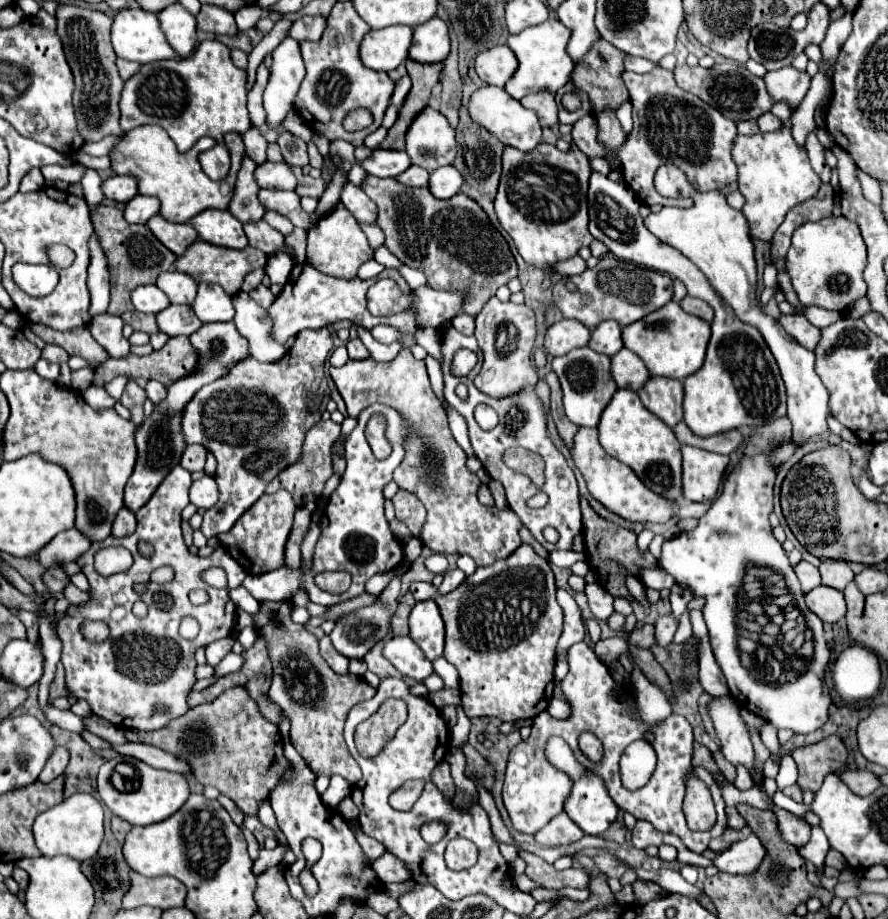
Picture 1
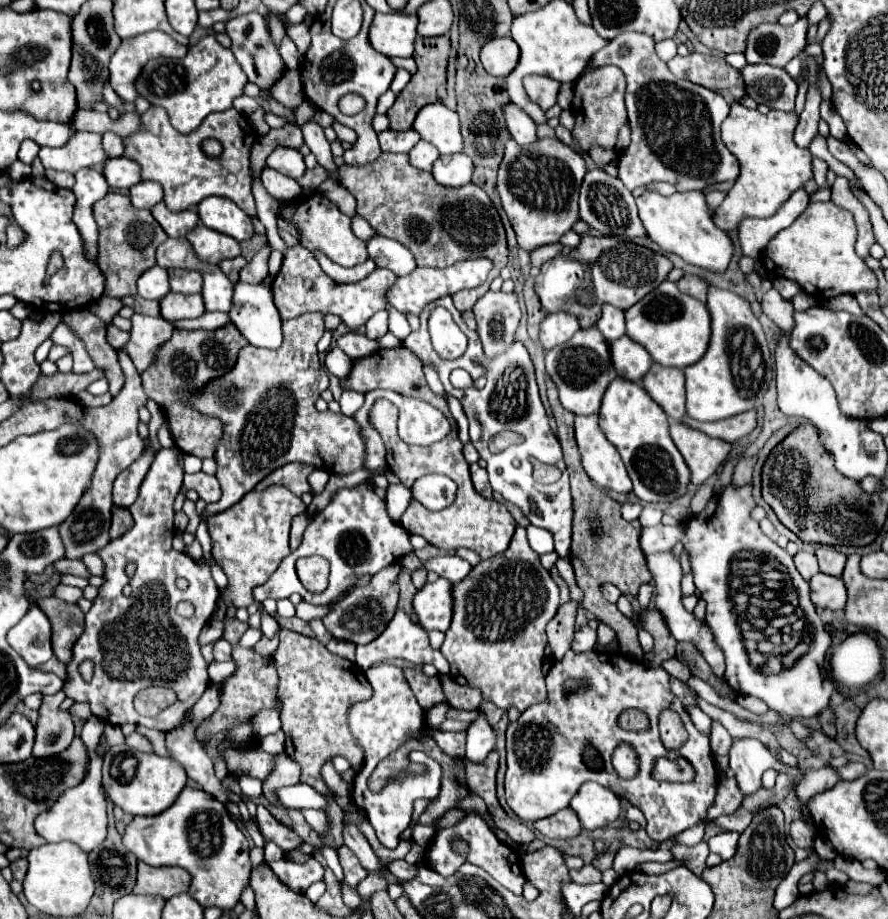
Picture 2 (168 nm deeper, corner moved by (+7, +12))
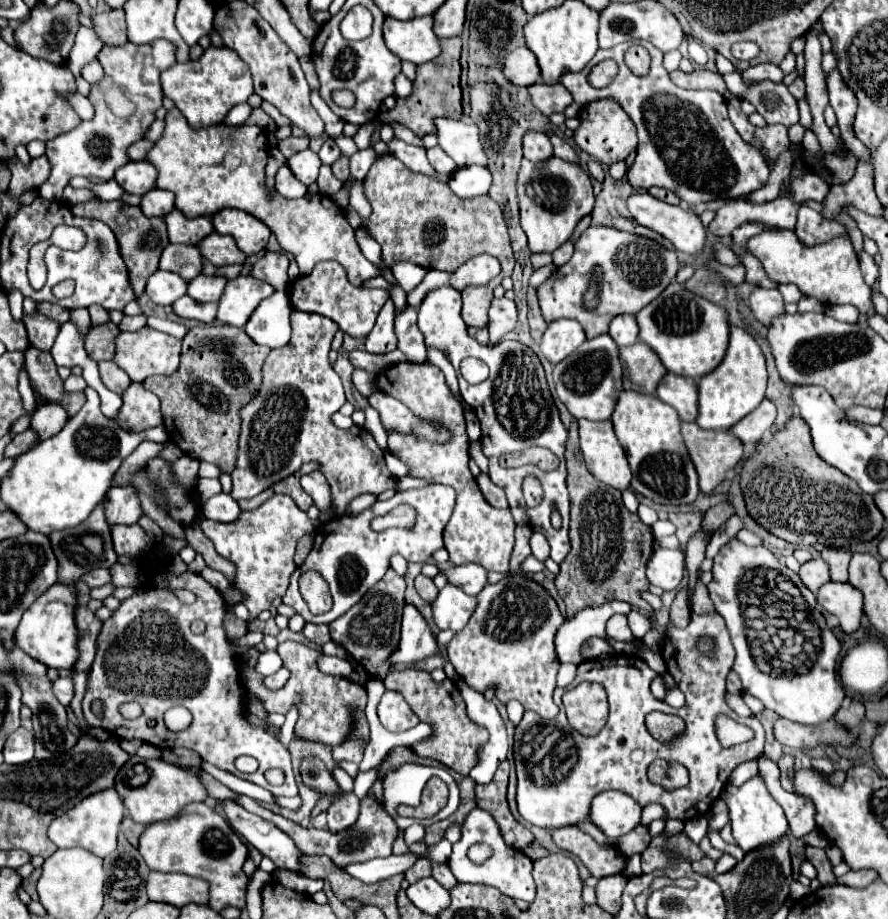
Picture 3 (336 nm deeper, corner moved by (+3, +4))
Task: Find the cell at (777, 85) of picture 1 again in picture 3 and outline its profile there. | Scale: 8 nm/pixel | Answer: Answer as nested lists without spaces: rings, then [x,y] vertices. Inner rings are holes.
[[[725,73],[723,75],[728,89],[742,100],[751,101],[767,123],[779,123],[785,127],[791,127],[799,123],[799,109],[797,101],[789,93],[789,89],[783,83],[755,83],[745,85],[741,79],[741,73]]]

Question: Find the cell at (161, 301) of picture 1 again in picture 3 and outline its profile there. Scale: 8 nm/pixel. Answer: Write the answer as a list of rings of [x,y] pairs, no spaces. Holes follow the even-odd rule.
[[[155,271],[149,281],[145,293],[157,305],[173,305],[179,297],[187,293],[187,281],[171,271]]]

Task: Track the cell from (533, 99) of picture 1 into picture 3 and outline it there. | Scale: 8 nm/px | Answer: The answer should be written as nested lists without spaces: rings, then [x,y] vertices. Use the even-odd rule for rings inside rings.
[[[545,83],[531,85],[529,95],[533,99],[533,105],[543,115],[551,115],[555,111],[565,111],[565,107],[569,107],[573,103],[571,93],[561,83],[555,83],[555,85],[545,85]]]

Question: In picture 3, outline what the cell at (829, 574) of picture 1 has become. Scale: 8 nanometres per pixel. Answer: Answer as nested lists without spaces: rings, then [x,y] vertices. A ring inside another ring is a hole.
[[[827,547],[827,549],[821,551],[821,557],[829,563],[833,581],[847,581],[847,577],[849,577],[847,569],[849,569],[849,561],[851,561],[851,551]]]

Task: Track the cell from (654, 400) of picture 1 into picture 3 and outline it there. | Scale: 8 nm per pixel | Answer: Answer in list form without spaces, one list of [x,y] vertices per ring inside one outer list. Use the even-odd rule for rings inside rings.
[[[667,373],[657,387],[657,397],[667,405],[675,407],[683,421],[695,421],[697,417],[697,381],[695,379]]]

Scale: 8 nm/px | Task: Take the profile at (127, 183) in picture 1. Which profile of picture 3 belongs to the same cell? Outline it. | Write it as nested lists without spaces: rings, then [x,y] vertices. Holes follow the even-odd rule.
[[[145,159],[129,161],[115,171],[115,179],[127,193],[145,195],[147,191],[151,191],[155,187],[157,169]]]

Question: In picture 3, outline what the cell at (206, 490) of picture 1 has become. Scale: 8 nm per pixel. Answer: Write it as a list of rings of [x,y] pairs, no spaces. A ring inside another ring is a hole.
[[[219,493],[219,495],[213,495],[209,501],[203,503],[203,509],[201,513],[211,519],[211,521],[219,521],[219,523],[233,523],[239,519],[241,515],[241,509],[237,505],[237,501],[227,495],[227,493]]]

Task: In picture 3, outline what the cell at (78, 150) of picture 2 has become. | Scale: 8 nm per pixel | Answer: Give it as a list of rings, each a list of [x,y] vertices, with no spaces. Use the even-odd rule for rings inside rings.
[[[153,41],[151,45],[133,45],[125,43],[121,47],[103,47],[97,55],[97,61],[103,67],[103,79],[95,85],[91,85],[89,101],[95,109],[95,117],[91,121],[81,121],[73,131],[67,131],[65,135],[57,135],[57,139],[51,139],[47,143],[47,157],[51,161],[51,177],[47,183],[41,185],[39,193],[43,199],[57,199],[61,201],[63,189],[67,187],[71,177],[89,177],[89,179],[101,179],[109,181],[113,179],[113,173],[129,161],[127,149],[135,141],[145,137],[145,131],[155,121],[155,111],[161,107],[163,95],[161,95],[161,83],[159,75],[175,63],[175,49],[169,41]],[[109,87],[121,87],[125,97],[135,105],[135,111],[129,117],[117,117],[105,103],[103,91]]]

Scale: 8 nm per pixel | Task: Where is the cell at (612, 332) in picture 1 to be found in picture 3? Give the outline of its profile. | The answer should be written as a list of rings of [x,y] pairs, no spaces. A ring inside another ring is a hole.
[[[617,315],[611,321],[609,335],[617,341],[617,345],[633,345],[639,339],[639,327],[635,315]]]

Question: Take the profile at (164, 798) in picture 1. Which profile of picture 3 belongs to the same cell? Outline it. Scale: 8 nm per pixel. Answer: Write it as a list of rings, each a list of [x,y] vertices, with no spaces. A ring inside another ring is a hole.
[[[131,757],[121,771],[117,773],[115,789],[121,795],[127,813],[143,825],[151,825],[155,821],[171,819],[177,815],[185,805],[193,801],[205,801],[209,797],[205,785],[199,781],[199,777],[187,773],[179,765],[171,765],[163,759],[141,759],[141,757]],[[135,781],[143,781],[143,785],[135,785]]]

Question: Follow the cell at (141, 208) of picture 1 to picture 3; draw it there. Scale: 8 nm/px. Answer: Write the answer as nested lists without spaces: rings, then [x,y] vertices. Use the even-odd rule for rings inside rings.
[[[151,189],[143,195],[141,209],[147,217],[165,217],[169,211],[175,209],[175,195],[165,189]]]

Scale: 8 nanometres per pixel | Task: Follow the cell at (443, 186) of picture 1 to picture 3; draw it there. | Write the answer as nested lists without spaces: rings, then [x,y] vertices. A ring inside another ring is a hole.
[[[479,165],[457,169],[457,171],[451,175],[449,187],[451,187],[451,191],[453,191],[457,197],[463,197],[463,199],[487,195],[487,191],[489,191],[489,187],[491,187],[489,169],[487,169],[487,167],[479,167]]]

